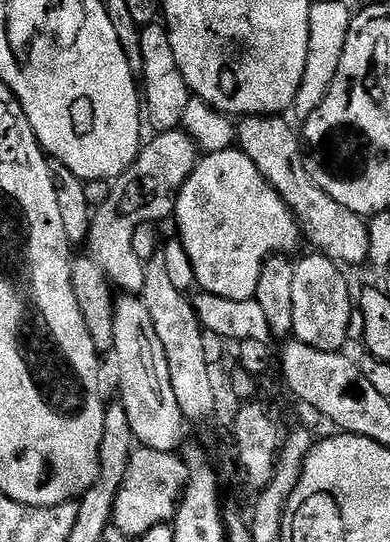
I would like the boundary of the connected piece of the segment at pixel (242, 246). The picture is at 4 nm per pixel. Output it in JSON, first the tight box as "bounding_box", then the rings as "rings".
{"bounding_box":[173,148,300,300],"rings":[[[237,148],[199,157],[192,176],[188,176],[180,192],[173,217],[178,218],[177,237],[192,260],[197,289],[224,296],[228,300],[253,298],[267,258],[290,252],[286,250],[296,249],[298,238],[300,242],[300,227],[293,212],[286,207],[276,188],[272,188],[272,184],[260,176],[260,168],[256,168],[246,153]]]}

